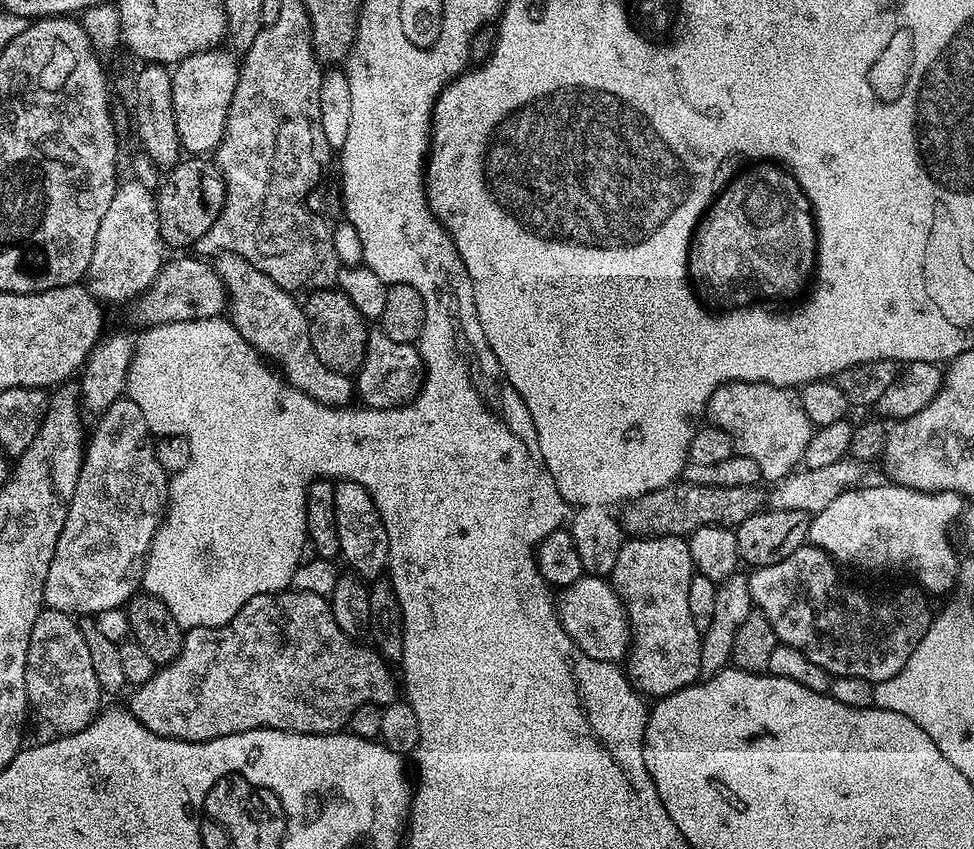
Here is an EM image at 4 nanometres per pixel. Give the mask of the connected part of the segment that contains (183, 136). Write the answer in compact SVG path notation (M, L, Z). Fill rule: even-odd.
M223 47L205 48L203 52L195 52L180 61L172 68L172 101L174 102L174 118L176 129L180 135L180 147L188 154L212 154L224 137L227 114L234 94L234 86L238 82L240 65L231 51L223 52Z

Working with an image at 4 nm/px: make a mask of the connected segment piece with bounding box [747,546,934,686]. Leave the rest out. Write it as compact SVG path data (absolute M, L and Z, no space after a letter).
M811 546L794 550L790 558L782 558L782 562L774 562L774 566L752 568L747 577L753 609L764 616L766 622L770 622L779 643L794 646L794 650L802 650L810 662L822 666L822 670L826 670L829 676L853 676L866 678L874 686L881 684L886 682L886 678L894 678L894 674L906 666L906 658L914 654L914 646L922 642L926 630L931 626L934 612L928 609L929 597L919 587L911 586L893 596L875 600L844 584L839 571L841 569L836 561L827 552Z

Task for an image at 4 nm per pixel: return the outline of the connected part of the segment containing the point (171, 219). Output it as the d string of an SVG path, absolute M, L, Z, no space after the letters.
M184 158L159 185L155 193L157 218L160 220L161 241L170 249L184 250L187 244L199 245L210 226L224 208L223 176L215 163L208 158Z

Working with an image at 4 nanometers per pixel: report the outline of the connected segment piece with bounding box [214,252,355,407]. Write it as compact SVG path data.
M233 252L219 253L215 257L214 267L222 278L224 289L228 292L227 319L231 320L238 334L242 334L242 338L246 338L248 345L256 349L261 357L267 358L273 365L281 364L286 372L284 376L287 383L306 393L308 397L314 398L319 404L345 407L353 401L355 397L353 379L340 371L330 370L318 358L318 354L314 354L308 319L301 301L299 299L296 301L297 297L293 293L278 286L274 278L262 274L262 270L250 266L246 258Z

